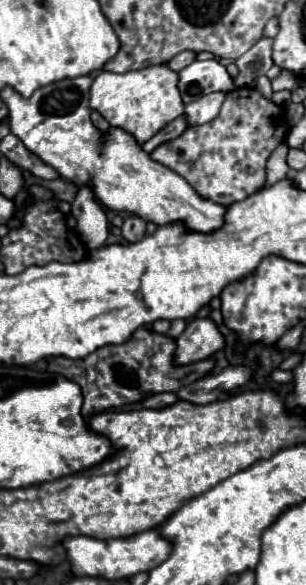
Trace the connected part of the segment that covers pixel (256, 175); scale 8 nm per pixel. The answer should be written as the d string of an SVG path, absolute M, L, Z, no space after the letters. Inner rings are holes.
M240 87L226 95L214 121L188 127L180 137L156 147L152 159L182 175L202 197L220 205L232 205L264 185L266 159L284 141L288 129L284 107L264 99L252 87Z

